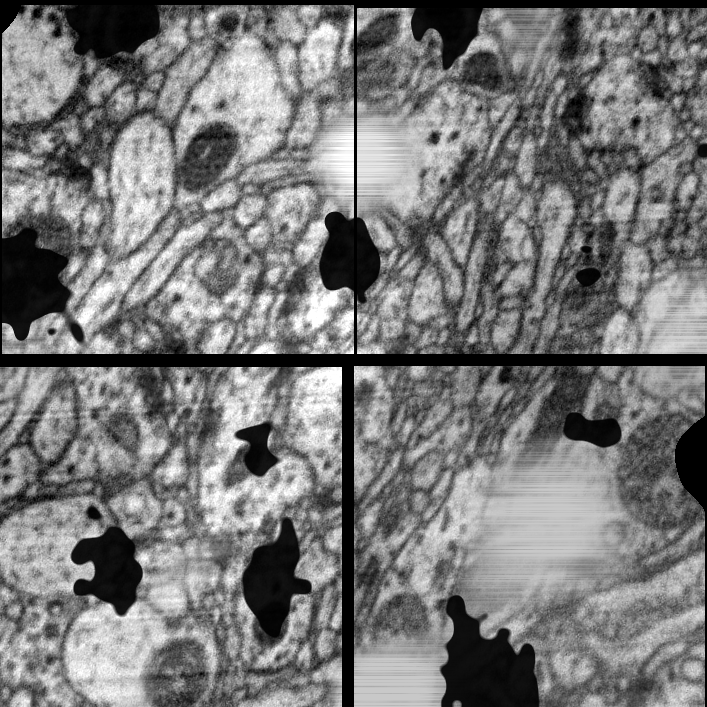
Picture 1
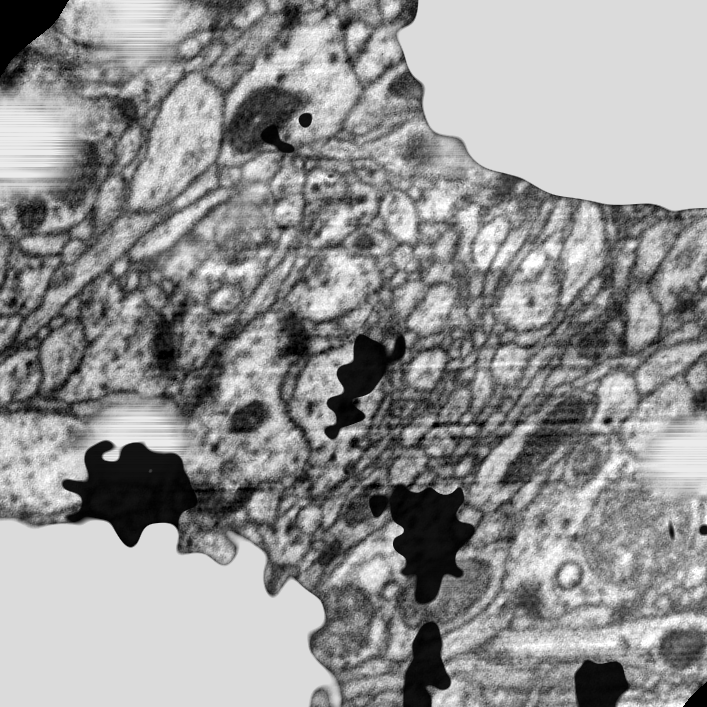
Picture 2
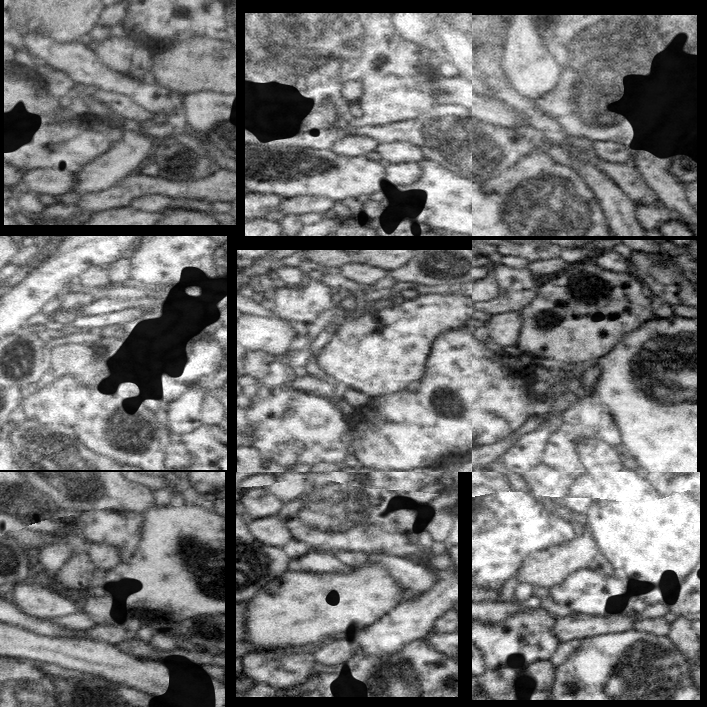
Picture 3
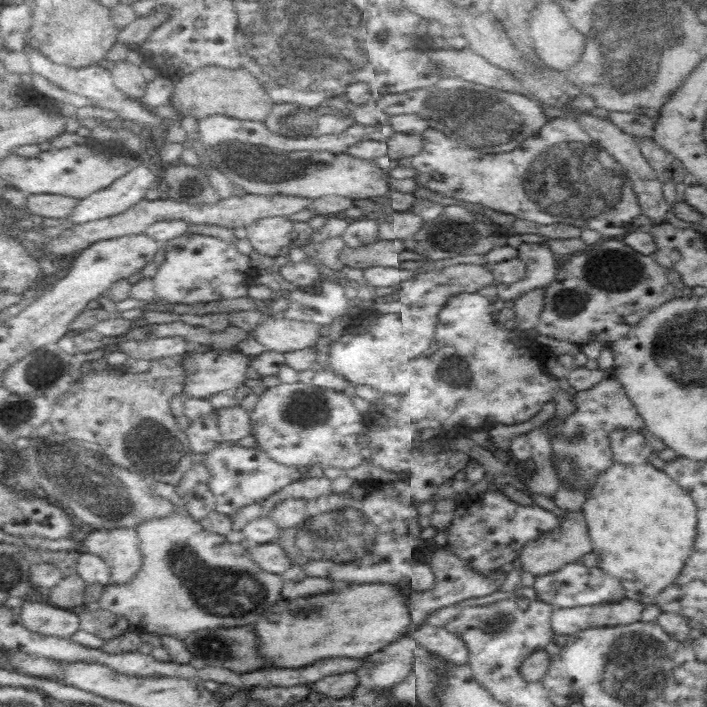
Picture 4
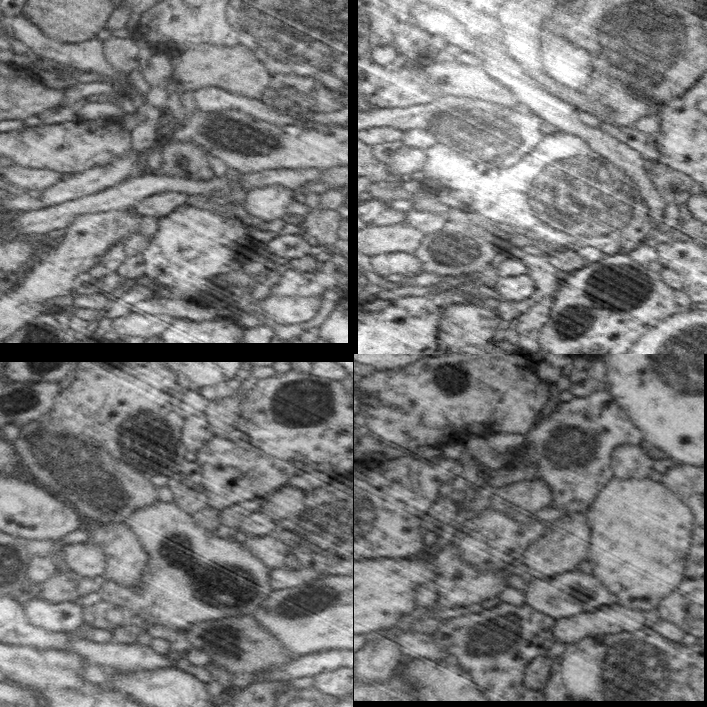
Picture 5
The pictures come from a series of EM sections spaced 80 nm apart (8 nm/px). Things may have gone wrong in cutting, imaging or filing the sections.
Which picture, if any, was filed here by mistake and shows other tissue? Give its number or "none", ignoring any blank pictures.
none

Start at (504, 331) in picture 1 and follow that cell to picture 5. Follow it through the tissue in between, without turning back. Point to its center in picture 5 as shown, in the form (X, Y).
(267, 203)

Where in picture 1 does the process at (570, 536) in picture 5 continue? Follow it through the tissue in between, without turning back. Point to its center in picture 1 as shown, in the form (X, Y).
(56, 422)

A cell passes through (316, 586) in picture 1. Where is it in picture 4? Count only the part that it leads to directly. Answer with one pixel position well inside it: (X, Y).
(540, 260)

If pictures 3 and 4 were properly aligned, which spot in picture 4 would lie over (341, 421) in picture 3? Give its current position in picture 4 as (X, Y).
(356, 422)

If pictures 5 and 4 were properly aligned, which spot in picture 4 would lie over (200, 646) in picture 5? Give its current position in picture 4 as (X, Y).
(202, 653)

